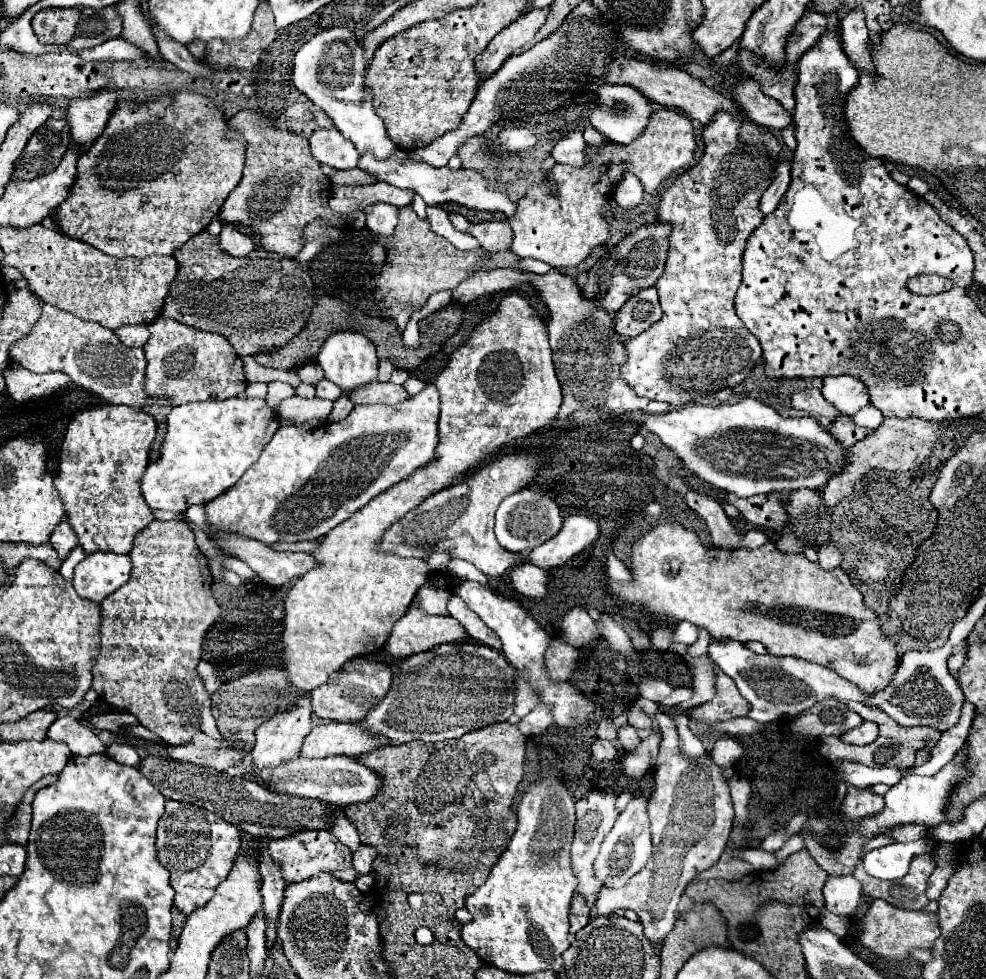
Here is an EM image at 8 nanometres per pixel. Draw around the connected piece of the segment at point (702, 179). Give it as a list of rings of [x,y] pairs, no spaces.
[[[741,108],[737,112],[717,112],[711,124],[703,128],[701,136],[705,142],[703,158],[693,168],[677,176],[663,194],[659,206],[657,220],[673,224],[667,266],[657,282],[663,316],[647,332],[625,342],[627,362],[621,368],[621,376],[639,396],[667,402],[671,406],[685,406],[711,396],[721,388],[741,384],[761,356],[761,344],[735,314],[733,298],[741,284],[741,256],[745,242],[763,222],[763,214],[757,206],[763,192],[775,178],[775,166],[779,164],[783,146],[773,134],[765,134],[763,128]]]

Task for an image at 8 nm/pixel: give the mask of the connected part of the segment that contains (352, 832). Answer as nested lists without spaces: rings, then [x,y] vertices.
[[[337,808],[337,816],[333,816],[333,818],[335,818],[335,822],[333,822],[331,834],[333,834],[337,840],[341,840],[341,844],[345,844],[351,852],[355,852],[355,850],[361,846],[361,842],[359,842],[359,832],[357,832],[355,826],[347,820],[347,816],[343,814],[341,808]]]

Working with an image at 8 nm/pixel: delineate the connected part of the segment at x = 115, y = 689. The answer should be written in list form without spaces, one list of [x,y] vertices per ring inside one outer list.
[[[153,520],[149,524],[149,528],[145,528],[143,532],[139,532],[135,536],[135,542],[133,542],[133,548],[129,552],[129,558],[131,558],[131,578],[129,582],[119,588],[117,592],[113,592],[111,596],[107,596],[101,604],[101,626],[99,626],[99,634],[101,634],[101,650],[99,650],[99,656],[95,658],[95,664],[91,668],[91,674],[93,674],[93,690],[105,700],[109,702],[111,706],[119,708],[119,710],[125,710],[133,716],[137,716],[137,720],[149,728],[151,732],[155,732],[165,744],[169,746],[179,746],[179,744],[185,744],[193,734],[201,732],[199,730],[199,716],[197,716],[197,710],[199,710],[199,704],[203,702],[205,698],[205,688],[203,688],[203,682],[199,678],[199,674],[195,672],[199,660],[201,660],[201,644],[203,644],[203,636],[205,632],[209,630],[209,626],[219,618],[221,614],[221,608],[219,604],[215,602],[213,594],[211,594],[211,574],[209,574],[209,566],[207,566],[207,558],[201,554],[199,550],[199,556],[197,556],[197,544],[195,544],[195,536],[193,532],[189,530],[189,526],[185,522],[161,522],[161,520]]]

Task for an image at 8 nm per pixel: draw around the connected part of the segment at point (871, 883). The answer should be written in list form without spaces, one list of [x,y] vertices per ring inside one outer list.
[[[879,835],[870,840],[862,849],[858,865],[853,876],[863,884],[863,894],[871,898],[885,898],[889,904],[905,910],[921,910],[929,900],[925,896],[927,880],[931,872],[935,870],[935,860],[931,854],[921,854],[913,858],[911,868],[905,878],[897,882],[884,881],[879,879],[870,879],[862,867],[863,856],[874,848],[884,846],[884,835]]]

